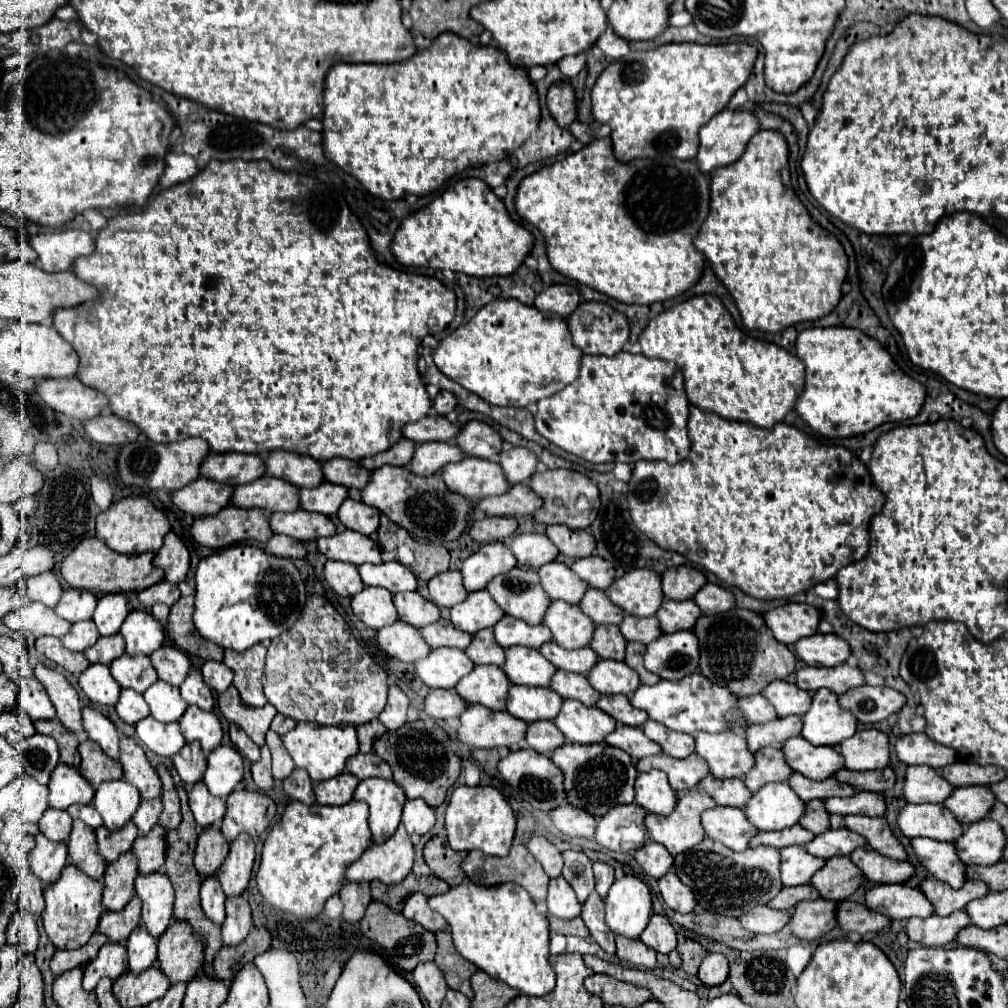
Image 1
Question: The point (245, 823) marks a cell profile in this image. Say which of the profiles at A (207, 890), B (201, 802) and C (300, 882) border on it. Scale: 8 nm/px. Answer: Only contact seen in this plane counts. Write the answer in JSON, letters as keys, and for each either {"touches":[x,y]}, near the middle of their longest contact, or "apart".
{"A":"apart","B":{"touches":[224,814]},"C":{"touches":[272,823]}}

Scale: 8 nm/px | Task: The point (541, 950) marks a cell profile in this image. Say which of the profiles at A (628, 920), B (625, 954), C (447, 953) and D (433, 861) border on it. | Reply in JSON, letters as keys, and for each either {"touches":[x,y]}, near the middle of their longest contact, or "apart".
{"A":"apart","B":"apart","C":{"touches":[458,952]},"D":{"touches":[458,884]}}

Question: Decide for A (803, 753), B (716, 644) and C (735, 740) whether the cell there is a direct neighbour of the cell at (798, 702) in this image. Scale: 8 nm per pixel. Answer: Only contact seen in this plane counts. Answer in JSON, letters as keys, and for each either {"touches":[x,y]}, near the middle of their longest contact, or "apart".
{"A":"apart","B":{"touches":[770,682]},"C":"apart"}

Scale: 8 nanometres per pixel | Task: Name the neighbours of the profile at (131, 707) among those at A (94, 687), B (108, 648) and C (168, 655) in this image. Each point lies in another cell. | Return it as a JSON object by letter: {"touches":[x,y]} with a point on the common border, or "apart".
{"A":{"touches":[118,698]},"B":"apart","C":"apart"}

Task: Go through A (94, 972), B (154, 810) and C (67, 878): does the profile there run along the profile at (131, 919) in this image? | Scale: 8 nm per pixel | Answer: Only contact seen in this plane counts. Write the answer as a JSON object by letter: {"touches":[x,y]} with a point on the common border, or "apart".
{"A":{"touches":[116,943]},"B":"apart","C":{"touches":[98,921]}}

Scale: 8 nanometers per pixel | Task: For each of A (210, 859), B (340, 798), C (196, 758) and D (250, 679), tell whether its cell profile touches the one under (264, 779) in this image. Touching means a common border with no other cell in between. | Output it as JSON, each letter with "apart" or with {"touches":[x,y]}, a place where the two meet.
{"A":"apart","B":"apart","C":"apart","D":"apart"}

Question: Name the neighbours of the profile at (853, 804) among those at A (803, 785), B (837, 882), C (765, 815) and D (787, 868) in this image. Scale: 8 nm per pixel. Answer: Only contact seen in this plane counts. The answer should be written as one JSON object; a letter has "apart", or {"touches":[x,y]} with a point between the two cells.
{"A":{"touches":[839,796]},"B":"apart","C":"apart","D":"apart"}

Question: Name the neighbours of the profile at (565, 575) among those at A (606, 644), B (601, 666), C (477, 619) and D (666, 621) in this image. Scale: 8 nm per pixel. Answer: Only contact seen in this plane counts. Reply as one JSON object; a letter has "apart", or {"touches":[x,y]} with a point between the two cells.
{"A":"apart","B":"apart","C":"apart","D":"apart"}

